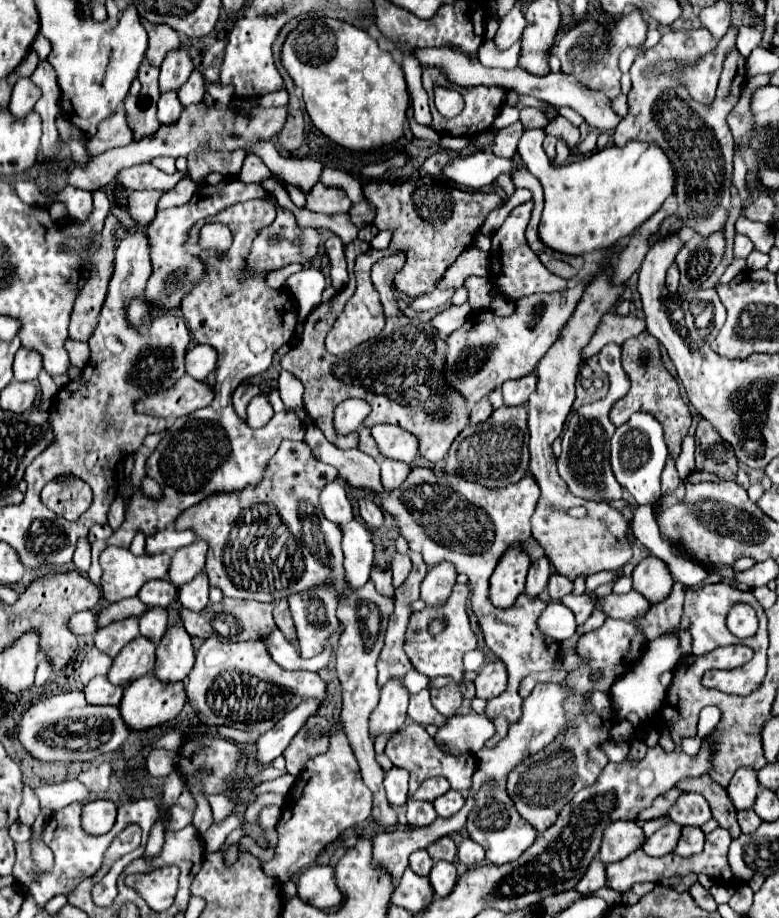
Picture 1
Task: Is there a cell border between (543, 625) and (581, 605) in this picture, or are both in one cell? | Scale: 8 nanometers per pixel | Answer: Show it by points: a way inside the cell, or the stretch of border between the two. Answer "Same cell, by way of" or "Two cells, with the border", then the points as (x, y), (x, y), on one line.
Two cells, with the border (560, 602), (562, 603), (562, 605), (565, 605), (570, 611), (572, 611), (577, 626)

